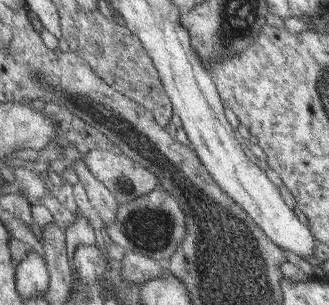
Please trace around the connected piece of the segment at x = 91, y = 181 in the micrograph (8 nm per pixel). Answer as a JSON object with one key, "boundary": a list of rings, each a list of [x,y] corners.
{"boundary":[[[74,161],[71,166],[86,191],[89,204],[93,206],[104,226],[114,221],[118,201],[99,180],[90,174],[82,161]]]}

